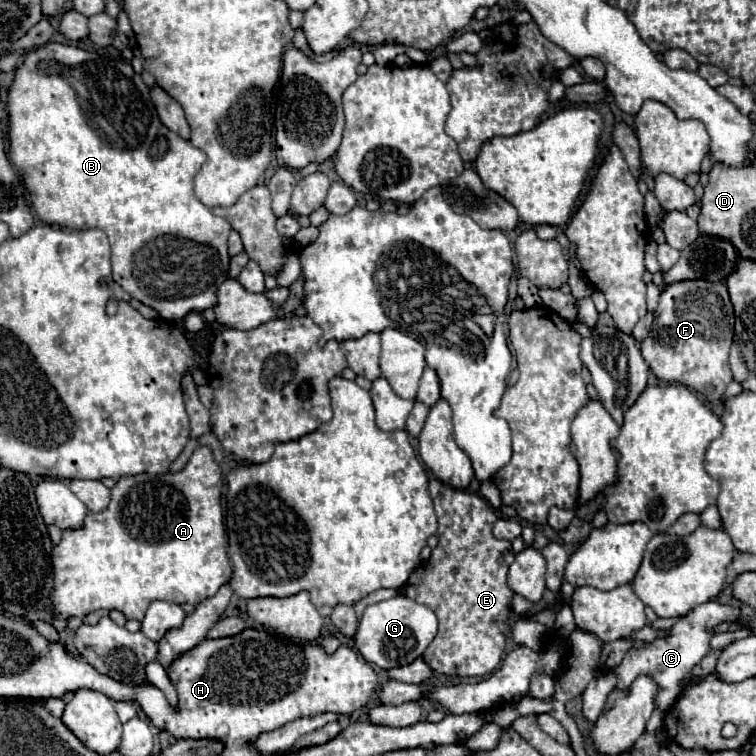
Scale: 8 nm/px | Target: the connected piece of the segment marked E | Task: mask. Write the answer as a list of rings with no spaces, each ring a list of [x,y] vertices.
[[[436,479],[430,481],[428,491],[438,515],[438,547],[432,549],[424,567],[410,575],[400,593],[430,607],[438,617],[438,635],[426,647],[424,661],[444,675],[484,677],[500,665],[510,633],[508,607],[514,593],[506,585],[506,573],[514,561],[512,545],[510,541],[494,539],[492,525],[498,515],[484,497],[454,489]]]

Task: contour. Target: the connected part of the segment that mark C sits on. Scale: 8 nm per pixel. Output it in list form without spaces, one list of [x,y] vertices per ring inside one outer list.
[[[706,601],[702,605],[696,605],[690,613],[680,617],[670,627],[668,635],[662,635],[662,637],[658,637],[658,639],[654,639],[650,643],[644,643],[642,647],[634,647],[624,655],[622,663],[612,669],[616,679],[618,679],[616,689],[626,689],[626,685],[630,685],[630,681],[634,681],[638,675],[646,673],[646,675],[654,677],[654,681],[658,681],[658,705],[656,707],[666,711],[672,705],[672,701],[680,695],[686,675],[712,649],[710,639],[716,633],[714,627],[720,625],[720,623],[736,621],[738,617],[740,617],[740,609],[736,605],[728,605],[728,603],[724,605],[720,601]]]

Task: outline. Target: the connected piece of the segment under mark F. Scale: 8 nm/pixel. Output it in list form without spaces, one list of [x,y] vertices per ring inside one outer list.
[[[706,279],[666,285],[660,293],[654,325],[640,345],[652,373],[662,381],[678,381],[692,387],[708,401],[722,399],[726,385],[732,381],[728,351],[734,335],[734,309],[726,285]]]

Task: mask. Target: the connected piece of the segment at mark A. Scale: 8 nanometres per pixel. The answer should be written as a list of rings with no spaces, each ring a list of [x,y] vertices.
[[[202,445],[198,447],[188,465],[178,471],[178,473],[164,473],[164,475],[132,475],[132,477],[122,477],[118,479],[118,483],[112,487],[110,491],[110,505],[102,511],[102,513],[86,513],[82,527],[80,529],[64,529],[62,531],[62,539],[58,545],[52,547],[52,573],[54,573],[54,593],[52,593],[52,601],[54,601],[54,609],[58,613],[60,619],[70,619],[70,617],[84,617],[92,611],[98,609],[118,609],[120,613],[124,613],[126,619],[138,619],[142,621],[148,605],[154,599],[162,599],[162,601],[172,601],[172,603],[192,603],[196,605],[202,599],[214,597],[214,593],[226,585],[232,577],[232,567],[228,561],[228,537],[226,537],[226,529],[224,529],[224,521],[222,521],[222,471],[218,467],[218,463],[214,461],[212,449]]]

